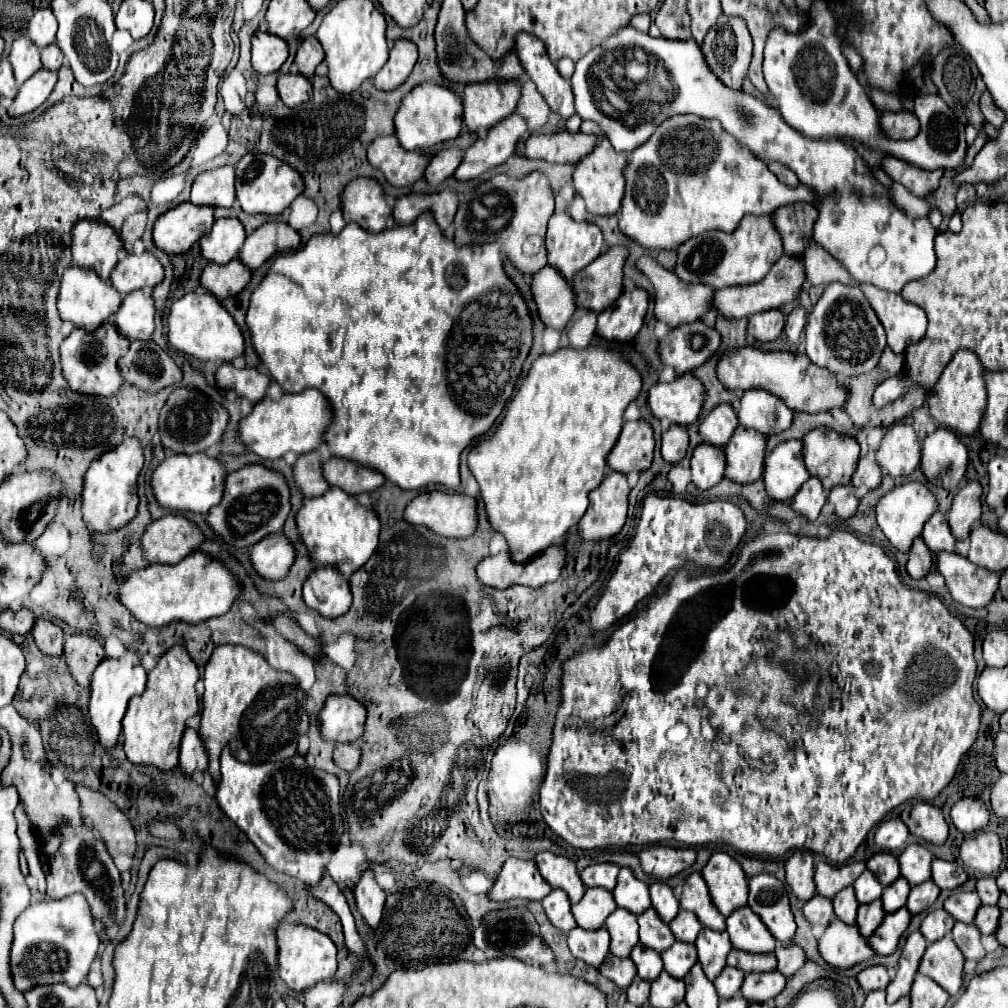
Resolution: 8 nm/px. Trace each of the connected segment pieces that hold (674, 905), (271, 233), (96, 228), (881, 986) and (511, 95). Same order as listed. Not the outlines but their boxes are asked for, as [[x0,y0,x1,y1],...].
[[651,882,679,922],[239,222,301,270],[71,220,123,280],[857,966,889,992],[463,82,521,132]]

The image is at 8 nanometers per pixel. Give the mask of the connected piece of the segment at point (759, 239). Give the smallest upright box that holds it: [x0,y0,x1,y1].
[675,216,783,290]

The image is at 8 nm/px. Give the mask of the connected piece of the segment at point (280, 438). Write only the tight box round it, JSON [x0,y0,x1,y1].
[241,390,331,458]

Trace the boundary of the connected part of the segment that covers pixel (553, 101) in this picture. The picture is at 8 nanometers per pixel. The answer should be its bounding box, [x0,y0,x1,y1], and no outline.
[515,34,575,118]

